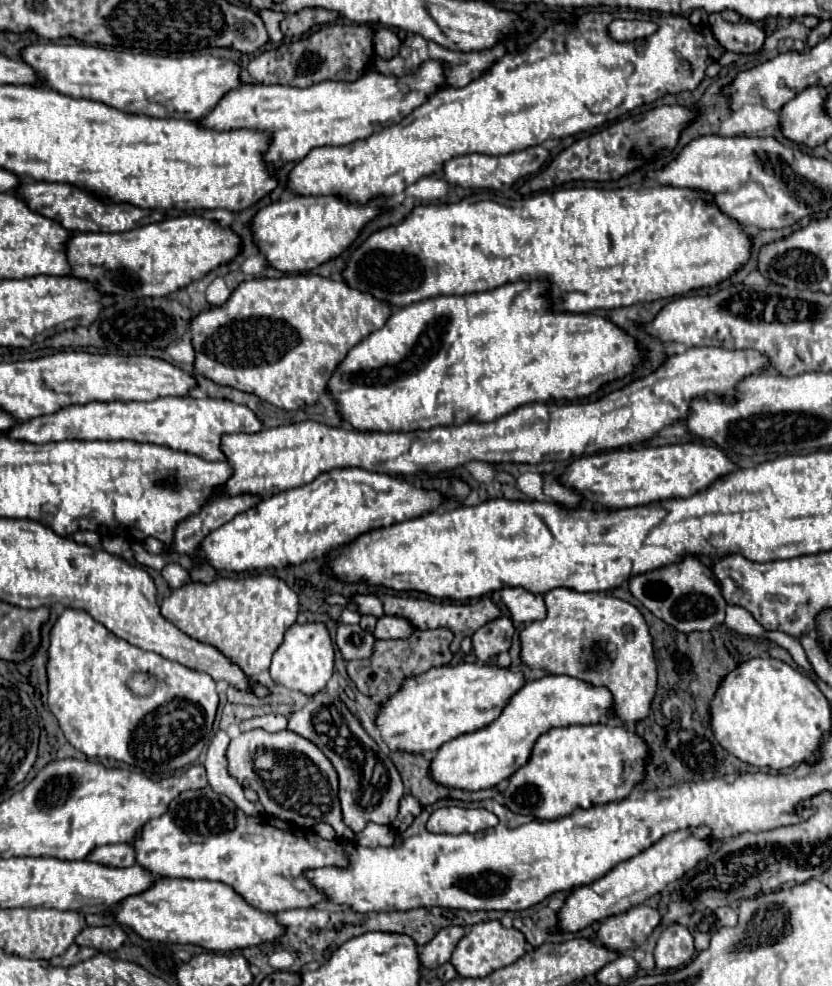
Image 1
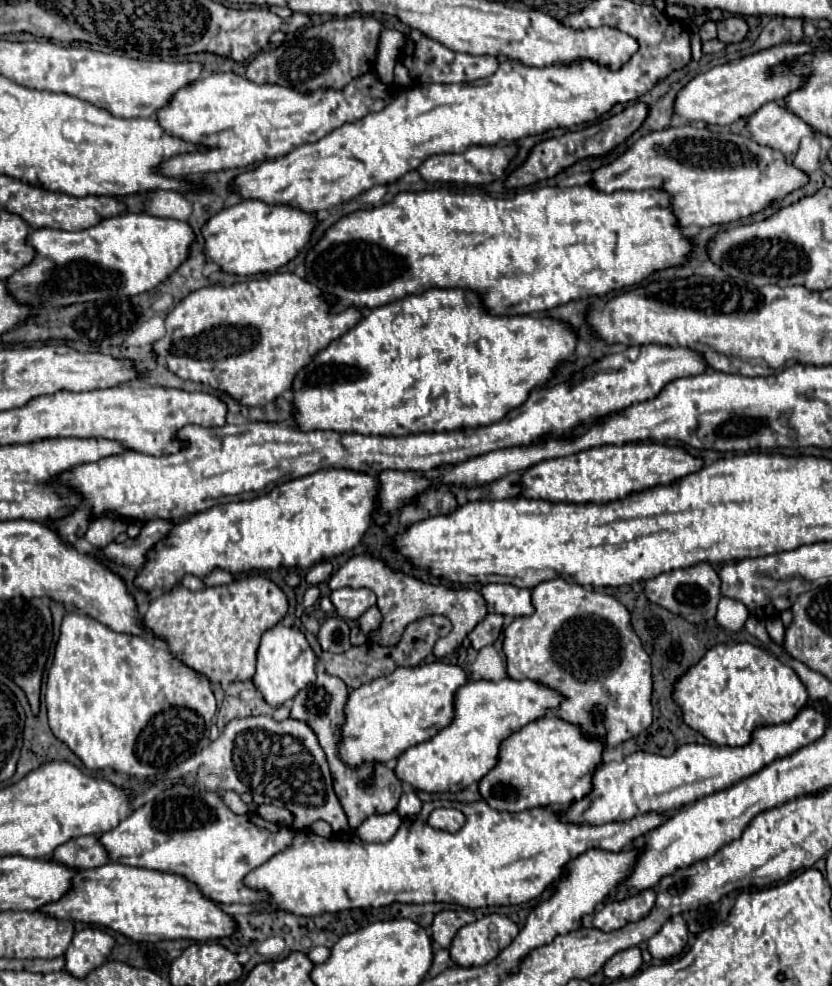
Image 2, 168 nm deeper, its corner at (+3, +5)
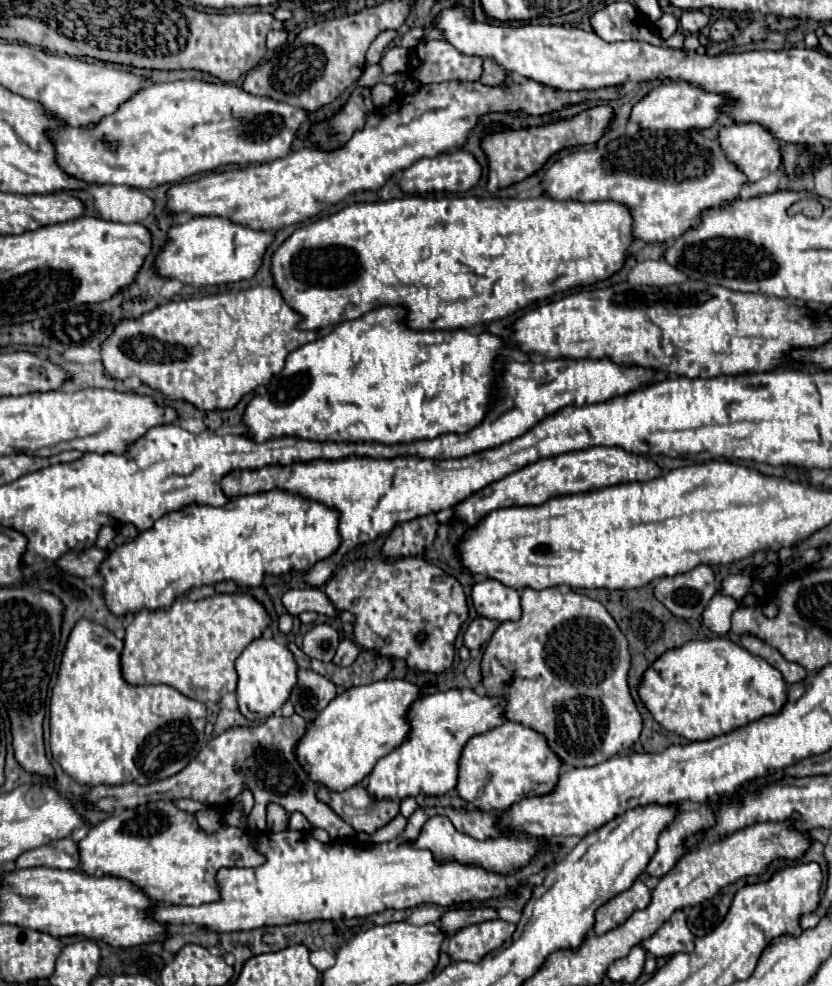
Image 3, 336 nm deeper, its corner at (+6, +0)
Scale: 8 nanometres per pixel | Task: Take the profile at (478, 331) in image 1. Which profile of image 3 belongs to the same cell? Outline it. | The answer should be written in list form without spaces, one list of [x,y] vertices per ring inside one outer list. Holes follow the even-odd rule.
[[[378,307],[354,321],[344,321],[334,327],[322,339],[302,345],[286,357],[286,365],[280,375],[274,375],[264,393],[256,393],[252,401],[246,405],[242,415],[242,425],[248,429],[246,437],[252,441],[268,441],[278,437],[300,437],[308,441],[336,441],[336,443],[382,443],[382,445],[400,445],[414,443],[422,439],[438,437],[440,433],[464,433],[464,429],[472,429],[480,417],[484,417],[484,409],[488,409],[488,397],[492,397],[492,361],[502,353],[502,341],[490,333],[472,335],[464,329],[452,331],[414,331],[406,325],[406,311],[402,307]]]

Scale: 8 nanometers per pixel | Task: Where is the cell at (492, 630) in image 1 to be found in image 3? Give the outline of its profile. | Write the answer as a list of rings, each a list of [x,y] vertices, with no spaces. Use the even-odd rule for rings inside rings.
[[[476,617],[468,625],[468,629],[464,633],[464,645],[468,649],[480,649],[482,643],[486,643],[492,637],[494,629],[496,629],[496,623],[494,621],[490,621],[486,617]]]

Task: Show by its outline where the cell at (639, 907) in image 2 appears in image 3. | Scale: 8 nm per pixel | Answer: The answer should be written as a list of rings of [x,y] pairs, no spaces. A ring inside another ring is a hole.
[[[638,879],[628,891],[618,893],[614,899],[598,907],[594,933],[604,935],[606,931],[622,925],[636,909],[644,909],[650,903],[650,889],[642,879]]]

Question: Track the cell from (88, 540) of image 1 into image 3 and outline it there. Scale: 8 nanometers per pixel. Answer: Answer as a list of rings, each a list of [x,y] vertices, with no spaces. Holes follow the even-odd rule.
[[[102,527],[100,533],[98,533],[96,545],[98,545],[100,549],[108,549],[108,547],[112,545],[112,539],[114,539],[114,537],[116,537],[116,531],[114,531],[112,527]]]

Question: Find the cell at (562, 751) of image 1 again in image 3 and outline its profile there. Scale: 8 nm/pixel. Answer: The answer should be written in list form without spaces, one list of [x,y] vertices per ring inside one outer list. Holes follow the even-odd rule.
[[[504,721],[468,739],[458,763],[456,791],[464,801],[474,803],[482,811],[508,809],[508,805],[520,801],[520,797],[548,793],[558,781],[558,769],[560,761],[548,753],[548,745],[544,745],[540,733],[532,733],[532,729],[524,729],[524,725],[516,725],[514,721]]]

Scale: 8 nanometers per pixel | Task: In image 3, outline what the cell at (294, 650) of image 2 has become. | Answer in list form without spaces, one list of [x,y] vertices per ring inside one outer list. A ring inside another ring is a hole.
[[[256,639],[252,641],[242,655],[236,659],[234,669],[238,673],[238,707],[250,721],[264,721],[274,711],[278,711],[290,697],[292,687],[296,685],[296,663],[292,653],[286,645],[274,641],[274,639]]]

